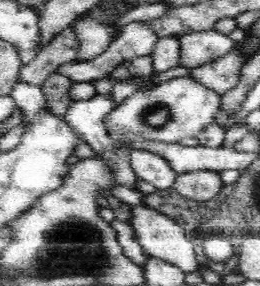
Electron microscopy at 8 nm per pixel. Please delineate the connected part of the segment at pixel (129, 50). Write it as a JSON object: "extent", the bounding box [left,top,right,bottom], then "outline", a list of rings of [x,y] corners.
{"extent":[55,21,159,82],"outline":[[[133,21],[121,28],[121,31],[122,35],[118,35],[117,38],[113,39],[107,51],[102,55],[95,57],[92,61],[77,62],[74,60],[73,62],[65,63],[64,65],[61,65],[60,69],[57,69],[57,72],[55,73],[63,74],[71,78],[74,82],[93,82],[97,81],[97,79],[109,78],[110,74],[125,62],[131,62],[137,57],[141,58],[153,54],[159,38],[157,38],[157,35],[149,28],[147,22]]]}

